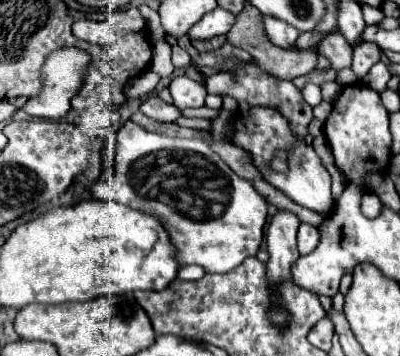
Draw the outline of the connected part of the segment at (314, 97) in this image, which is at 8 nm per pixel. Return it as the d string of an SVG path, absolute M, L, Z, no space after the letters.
M306 83L306 87L304 87L302 95L304 95L304 99L306 99L306 101L308 101L312 107L316 107L316 105L322 101L320 87L318 87L318 85L314 85L314 83Z

